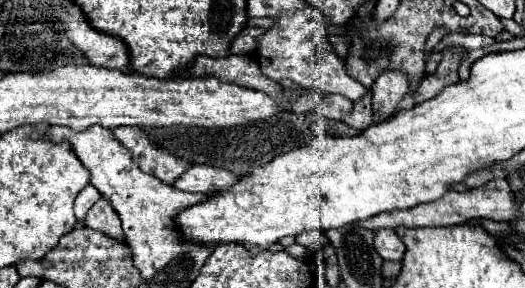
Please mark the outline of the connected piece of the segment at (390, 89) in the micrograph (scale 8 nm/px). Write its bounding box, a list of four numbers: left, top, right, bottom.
[371,70,409,118]

